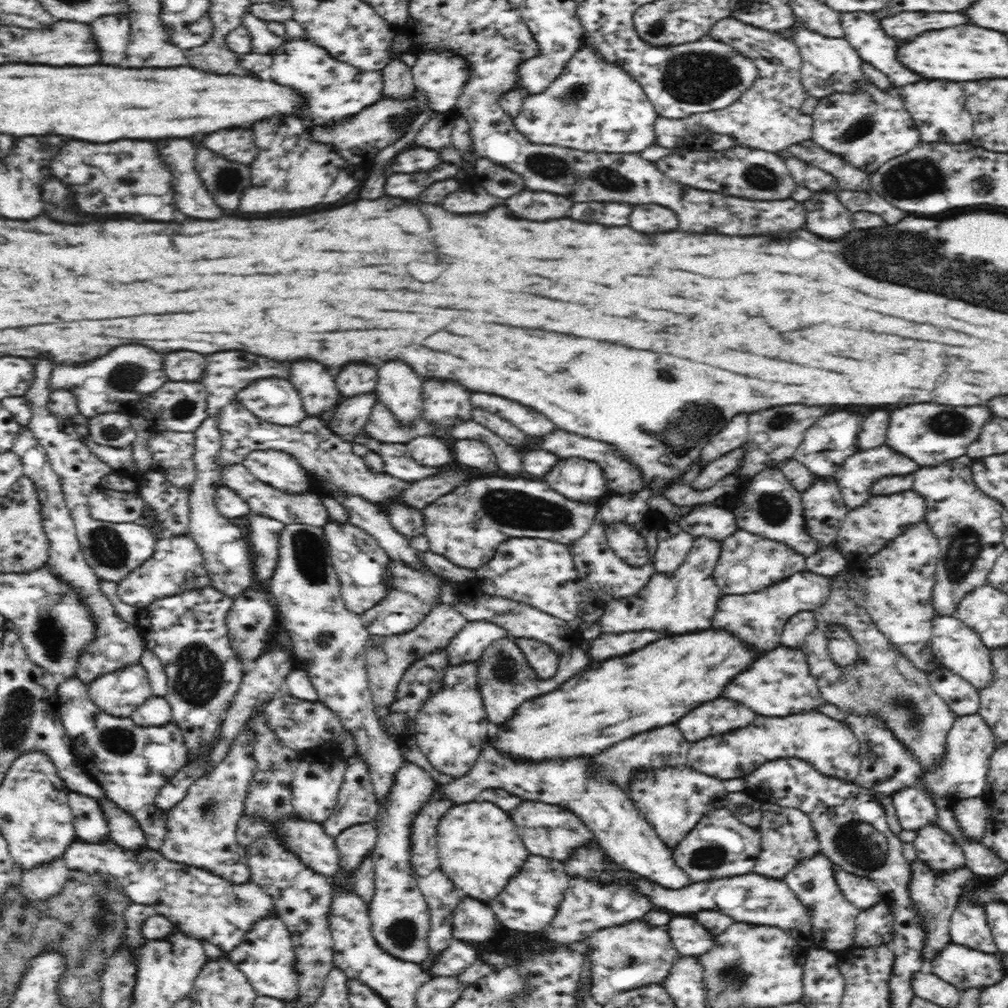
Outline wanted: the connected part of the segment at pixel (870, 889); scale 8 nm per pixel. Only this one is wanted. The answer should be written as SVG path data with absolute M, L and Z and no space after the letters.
M835 865L833 869L834 878L841 888L845 900L861 911L873 908L886 900L874 880L846 872L838 865Z

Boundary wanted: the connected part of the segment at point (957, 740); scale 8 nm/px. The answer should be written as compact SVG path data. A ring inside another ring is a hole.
M978 712L959 716L948 731L945 751L940 764L924 772L921 777L926 784L926 794L951 802L982 796L985 792L990 759L996 748L994 733Z

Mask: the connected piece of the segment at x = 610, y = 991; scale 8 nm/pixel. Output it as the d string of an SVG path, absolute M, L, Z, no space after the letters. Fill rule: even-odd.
M633 920L628 924L621 924L620 926L614 925L612 928L602 928L598 932L594 931L590 936L586 937L586 940L581 940L576 943L577 949L582 951L587 948L590 952L590 970L592 970L591 976L591 988L590 994L592 998L596 1000L598 1004L608 1004L610 998L617 995L620 991L629 991L633 988L640 988L647 984L661 984L666 978L666 974L670 972L674 960L680 956L674 948L672 948L672 942L670 942L670 936L668 932L662 928L662 926L650 926L646 924L646 921Z

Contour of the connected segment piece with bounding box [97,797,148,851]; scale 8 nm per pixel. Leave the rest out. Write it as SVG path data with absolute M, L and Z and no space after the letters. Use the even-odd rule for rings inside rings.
M106 798L97 800L108 824L110 840L128 850L143 850L147 847L144 832L140 829L139 822L128 812L118 809L115 804Z

